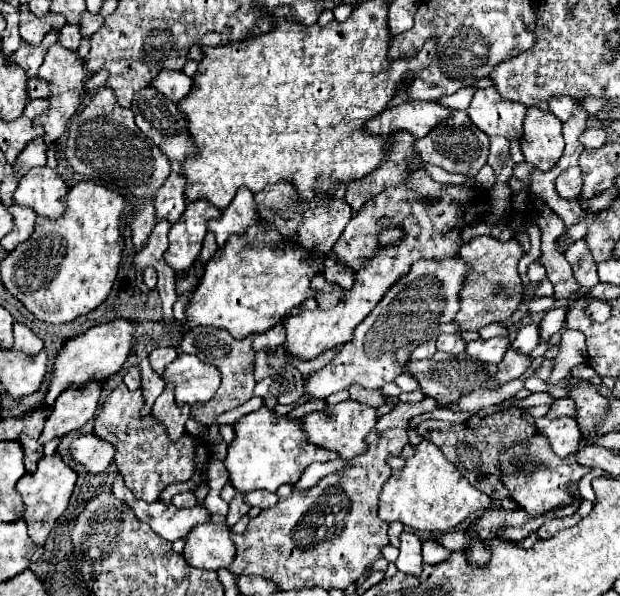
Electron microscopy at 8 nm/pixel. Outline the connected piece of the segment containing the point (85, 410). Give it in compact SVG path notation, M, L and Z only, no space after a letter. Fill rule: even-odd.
M92 381L92 383L86 383L84 387L64 391L56 399L54 409L46 419L38 441L42 445L46 445L54 437L60 439L60 437L80 429L86 421L90 421L94 417L100 393L102 393L100 381Z

